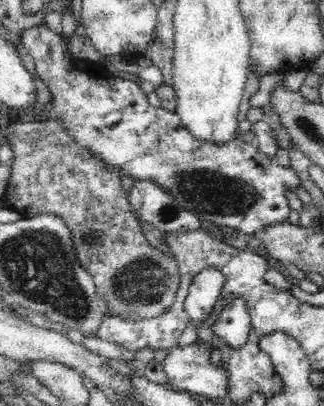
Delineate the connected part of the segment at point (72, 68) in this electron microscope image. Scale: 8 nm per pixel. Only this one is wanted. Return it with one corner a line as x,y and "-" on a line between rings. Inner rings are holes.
30,25
20,33
25,49
36,62
35,69
39,78
42,78
42,82
50,90
54,102
50,116
54,116
60,122
61,130
77,146
88,150
93,158
100,159
109,167
114,166
114,172
124,172
130,178
136,178
138,183
152,183
162,188
162,191
186,205
189,212
206,224
216,222
216,226
223,230
232,226
232,230
245,238
254,237
254,234
264,231
270,224
288,220
291,208
286,191
295,192
297,188
303,187
294,168
280,166
275,157
266,156
254,142
245,142
239,136
218,142
198,140
188,132
175,112
150,105
138,82
116,77
102,62
64,56
67,43
61,38
61,34
54,34
46,26

